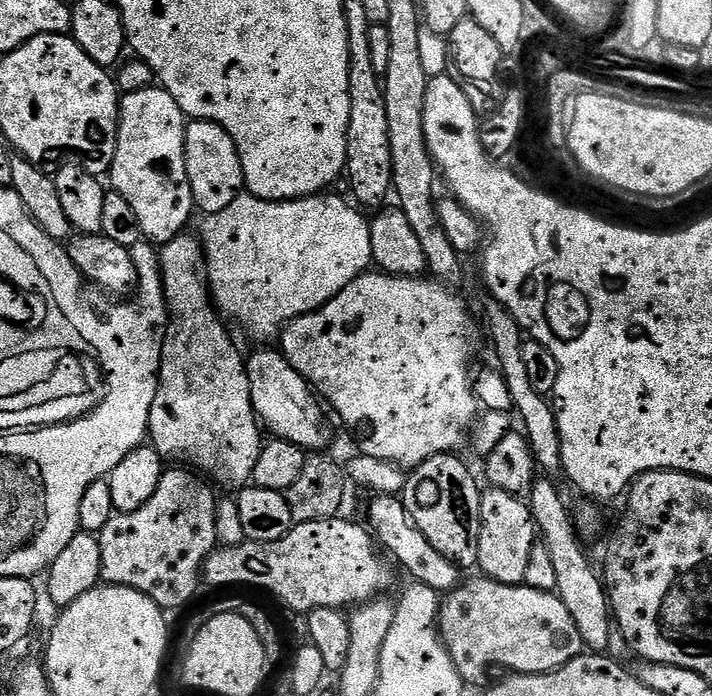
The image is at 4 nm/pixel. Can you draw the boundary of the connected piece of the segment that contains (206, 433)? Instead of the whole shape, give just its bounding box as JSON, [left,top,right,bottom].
[148,235,262,490]

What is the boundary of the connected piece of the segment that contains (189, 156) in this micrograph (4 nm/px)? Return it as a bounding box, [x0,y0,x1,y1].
[184,119,244,214]

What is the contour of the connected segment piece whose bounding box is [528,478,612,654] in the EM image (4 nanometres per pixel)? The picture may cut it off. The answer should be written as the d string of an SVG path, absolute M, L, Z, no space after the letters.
M537 479L528 497L528 505L536 520L542 542L547 546L550 558L553 559L558 581L556 593L574 618L585 647L591 653L602 654L608 650L610 630L612 631L611 605L608 602L607 589L597 569L595 572L582 550L582 542L571 511L568 512L557 488L548 480L551 479Z

